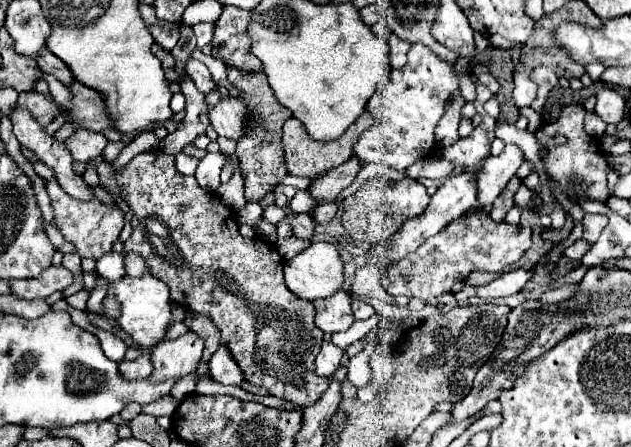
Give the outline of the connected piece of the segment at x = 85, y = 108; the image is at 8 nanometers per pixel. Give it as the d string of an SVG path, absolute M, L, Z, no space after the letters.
M78 81L70 85L70 91L72 91L72 105L68 107L70 123L88 131L104 131L114 127L114 123L108 119L104 111L100 93L96 93L94 89L88 89Z

